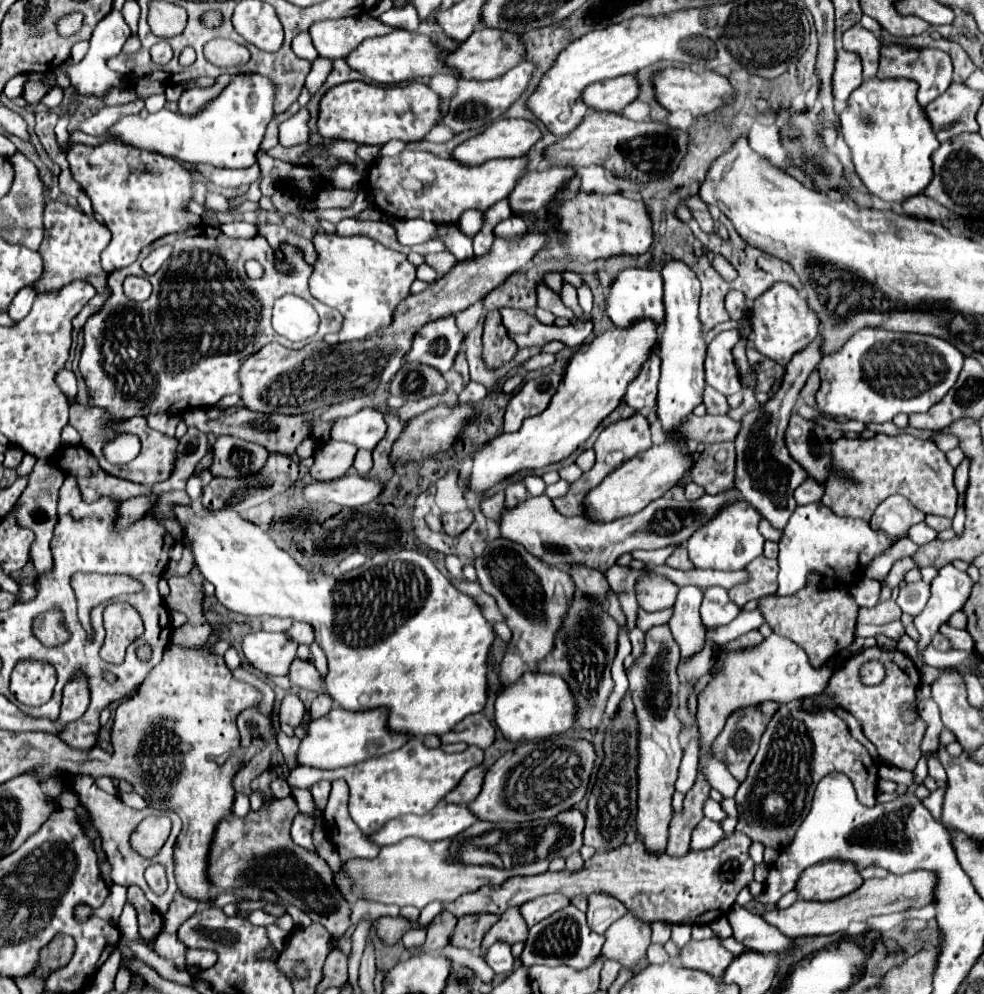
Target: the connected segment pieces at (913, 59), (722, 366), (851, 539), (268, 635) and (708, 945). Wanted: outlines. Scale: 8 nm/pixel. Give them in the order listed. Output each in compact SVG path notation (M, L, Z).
M886 44L880 48L880 66L878 66L878 78L910 78L918 84L918 104L926 106L934 98L938 98L952 82L952 62L950 56L942 50L934 48L908 48L898 44Z
M738 330L720 332L708 344L708 356L704 362L706 368L706 384L718 390L724 396L732 396L740 390L740 374L734 364L732 349L740 340Z
M812 502L804 506L796 506L794 514L790 516L784 534L780 538L780 574L778 574L778 594L788 596L800 590L806 584L806 574L812 570L822 572L826 578L838 582L852 582L856 570L864 570L870 560L884 552L890 546L886 536L874 532L868 522L856 518L840 518L822 502Z
M254 632L242 642L244 656L254 668L272 676L286 674L290 662L296 658L298 644L286 632Z
M718 936L702 940L702 942L692 940L680 952L680 964L682 966L706 972L714 978L720 978L724 974L724 970L730 966L732 960L734 960L732 952L728 952L722 946Z

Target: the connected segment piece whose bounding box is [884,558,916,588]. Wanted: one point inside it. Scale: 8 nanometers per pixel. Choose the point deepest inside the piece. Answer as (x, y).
(896, 575)

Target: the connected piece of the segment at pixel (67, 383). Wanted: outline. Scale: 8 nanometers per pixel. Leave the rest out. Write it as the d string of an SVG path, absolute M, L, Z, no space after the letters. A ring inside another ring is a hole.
M62 369L56 375L55 381L60 387L61 391L71 398L75 398L77 395L77 378L72 371Z

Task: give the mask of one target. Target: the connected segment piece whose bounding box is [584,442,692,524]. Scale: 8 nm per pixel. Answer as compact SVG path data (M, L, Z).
M664 442L660 446L652 446L646 452L640 452L632 460L624 462L620 468L610 472L596 488L592 488L584 498L584 516L598 524L606 524L618 520L622 516L630 516L640 512L646 504L660 498L668 492L692 466L692 458L680 452L680 446L674 442Z

